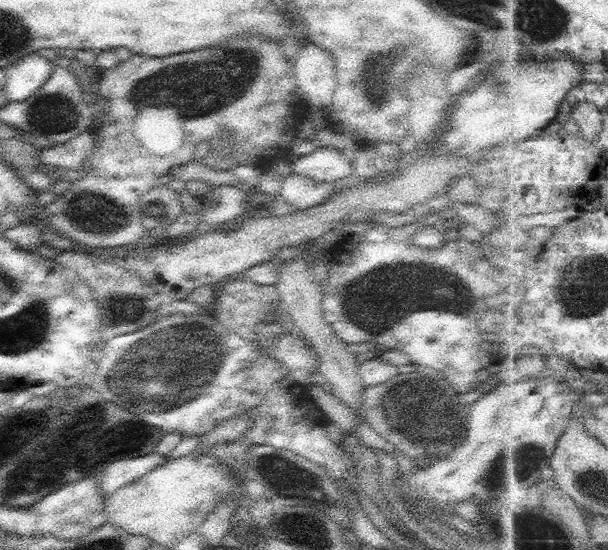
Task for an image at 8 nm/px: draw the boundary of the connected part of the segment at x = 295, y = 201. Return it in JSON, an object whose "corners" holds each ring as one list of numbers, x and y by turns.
{"corners":[[291,173,280,183,277,198,298,210,304,210,327,201,335,193,335,184,318,182,304,175]]}

